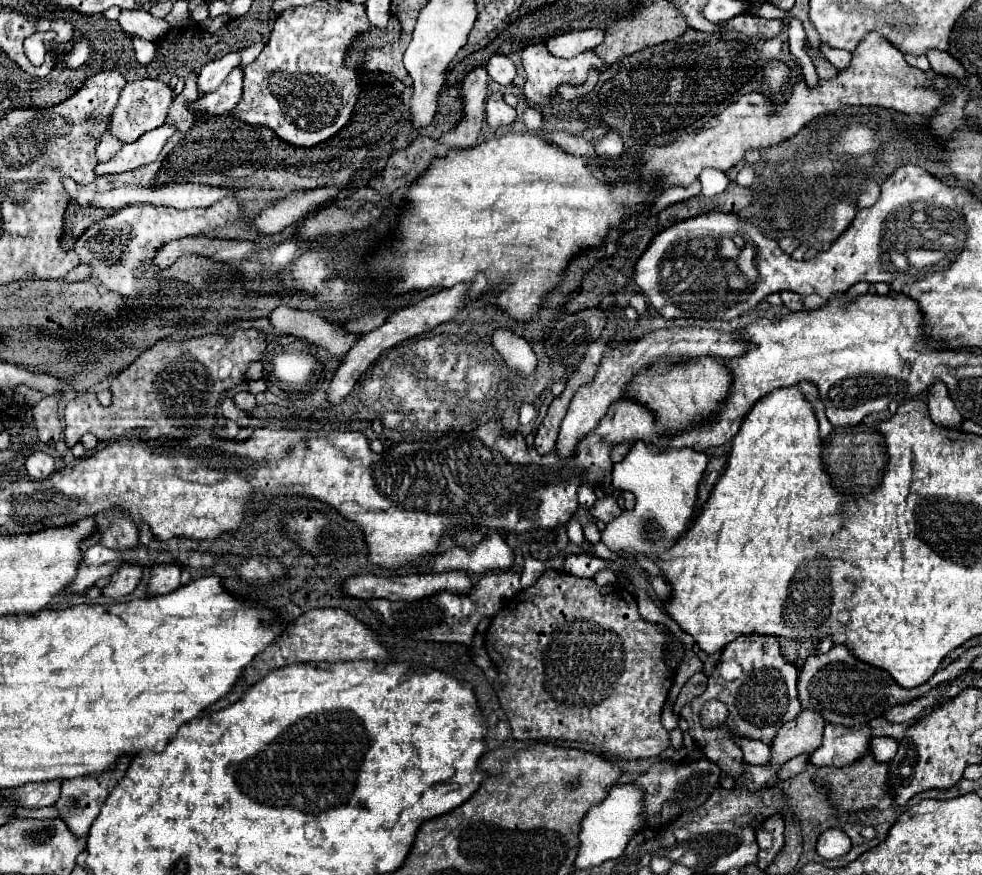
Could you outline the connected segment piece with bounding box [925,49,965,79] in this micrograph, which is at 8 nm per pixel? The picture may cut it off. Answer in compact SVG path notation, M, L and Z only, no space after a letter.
M933 49L925 55L931 63L931 69L939 75L951 75L951 77L965 77L965 69L961 67L959 61L955 61L947 51L939 51L939 49Z

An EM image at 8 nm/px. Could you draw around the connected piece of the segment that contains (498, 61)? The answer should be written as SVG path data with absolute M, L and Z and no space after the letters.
M493 55L487 63L489 77L499 85L509 85L515 79L515 65L505 55Z

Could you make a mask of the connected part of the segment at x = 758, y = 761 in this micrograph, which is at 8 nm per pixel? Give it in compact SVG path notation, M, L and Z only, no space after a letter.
M741 739L741 749L745 755L745 761L749 765L765 765L771 761L771 747L759 741L749 741L749 739Z

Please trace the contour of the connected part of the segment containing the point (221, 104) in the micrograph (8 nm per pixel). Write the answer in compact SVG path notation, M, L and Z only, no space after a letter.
M233 69L229 73L229 77L219 85L219 89L215 89L213 93L191 103L189 111L195 109L195 111L207 113L207 115L225 115L231 109L235 109L237 103L241 101L241 87L243 87L243 71Z

